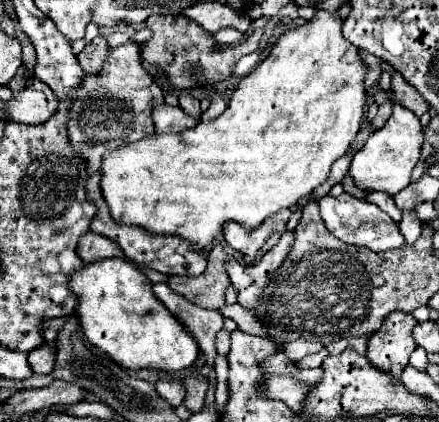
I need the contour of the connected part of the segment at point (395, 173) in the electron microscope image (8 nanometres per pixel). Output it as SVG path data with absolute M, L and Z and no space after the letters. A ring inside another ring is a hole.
M393 101L393 113L387 123L365 141L363 149L353 155L349 175L363 191L385 191L389 195L395 195L411 183L411 171L421 157L421 145L423 127L419 119L399 101Z

